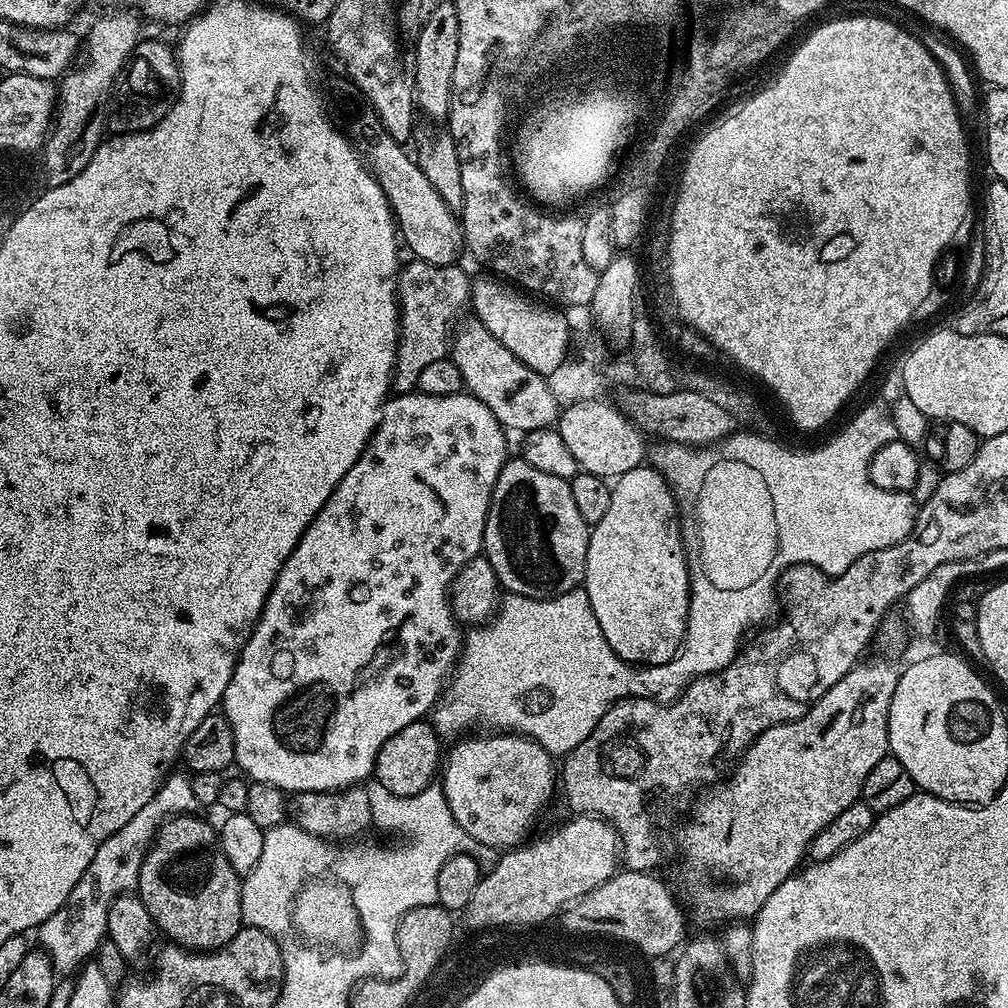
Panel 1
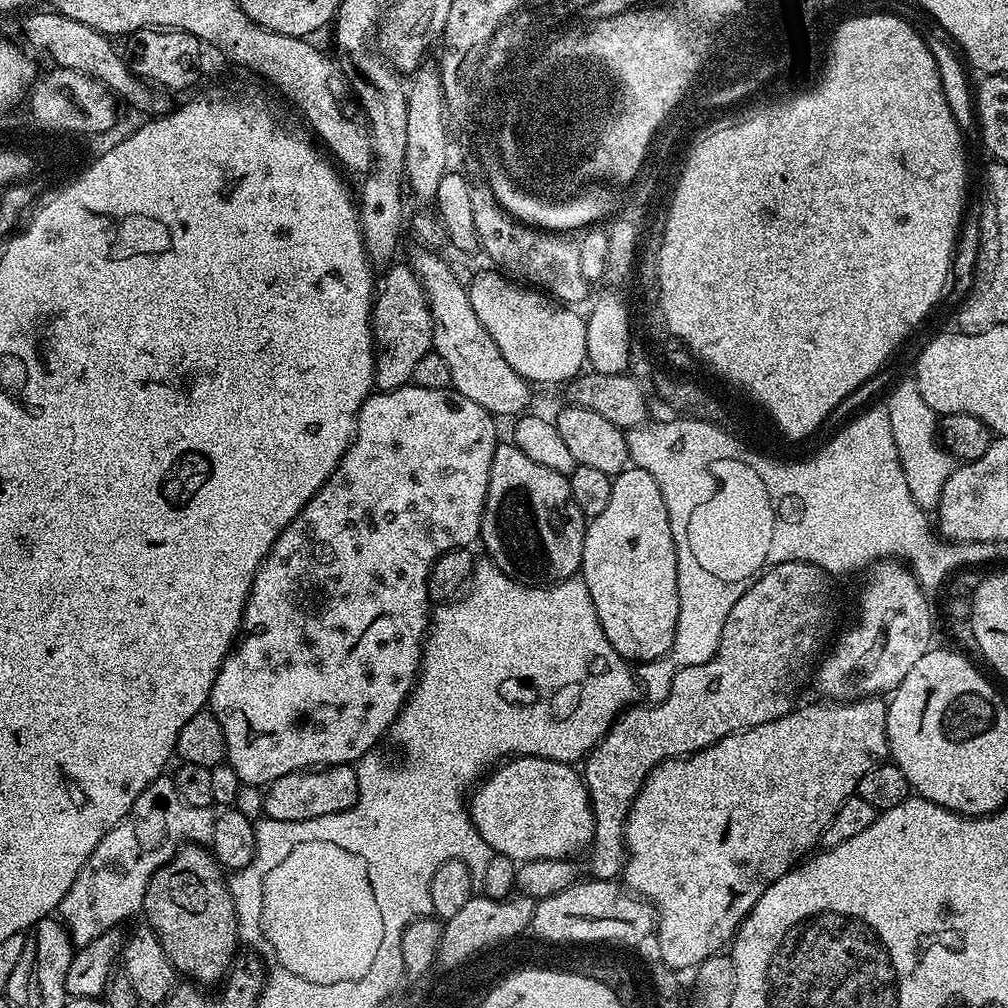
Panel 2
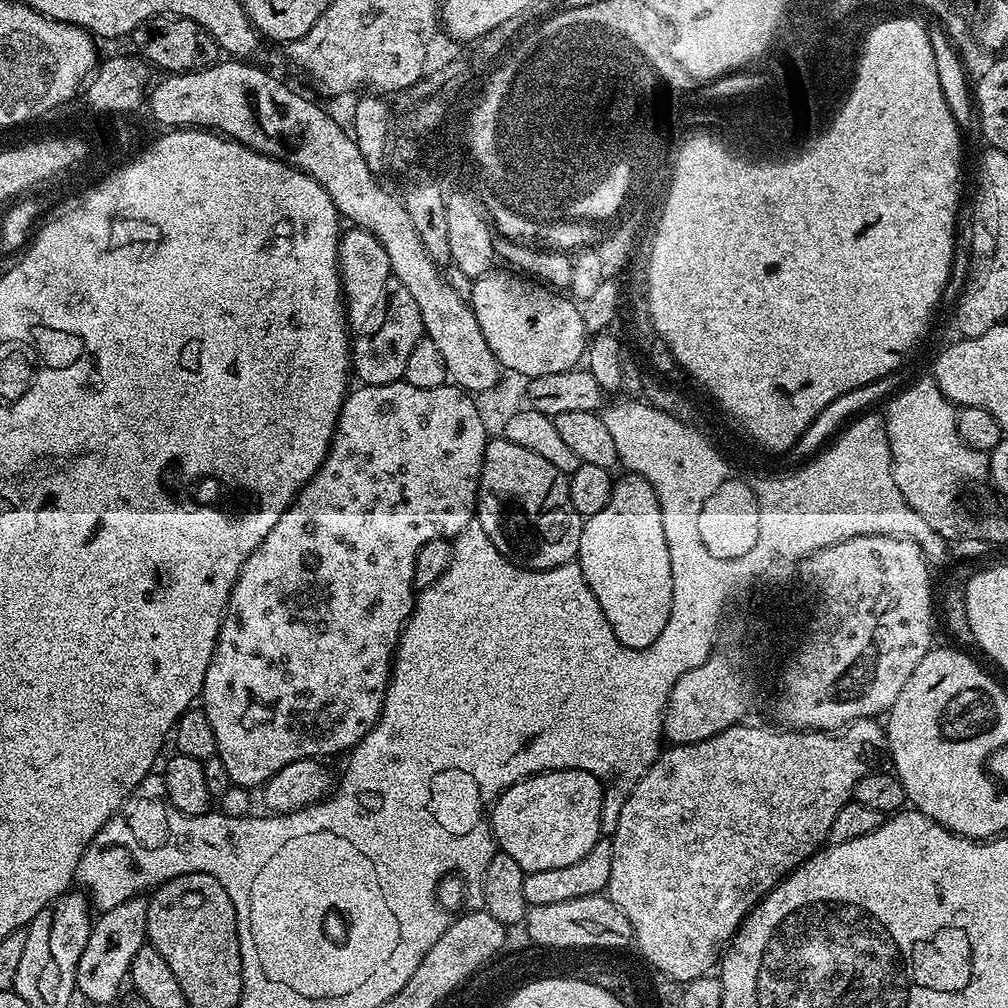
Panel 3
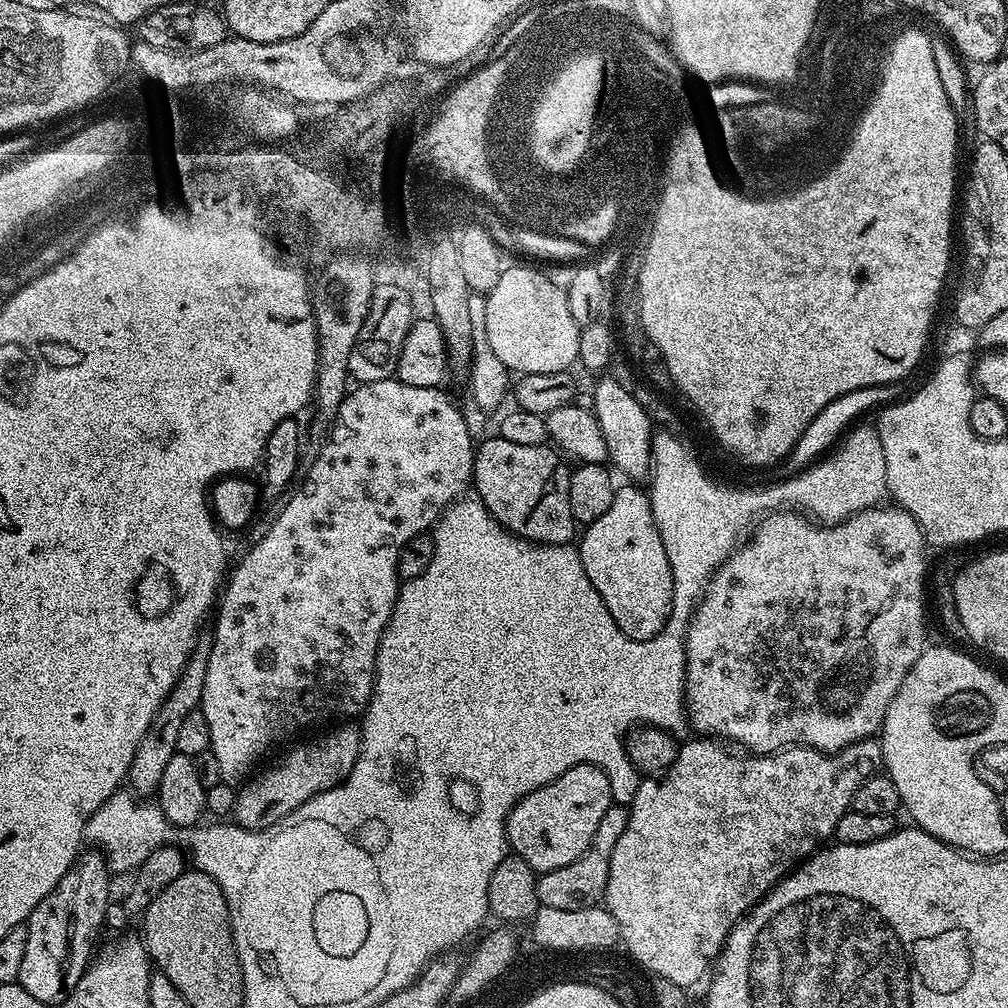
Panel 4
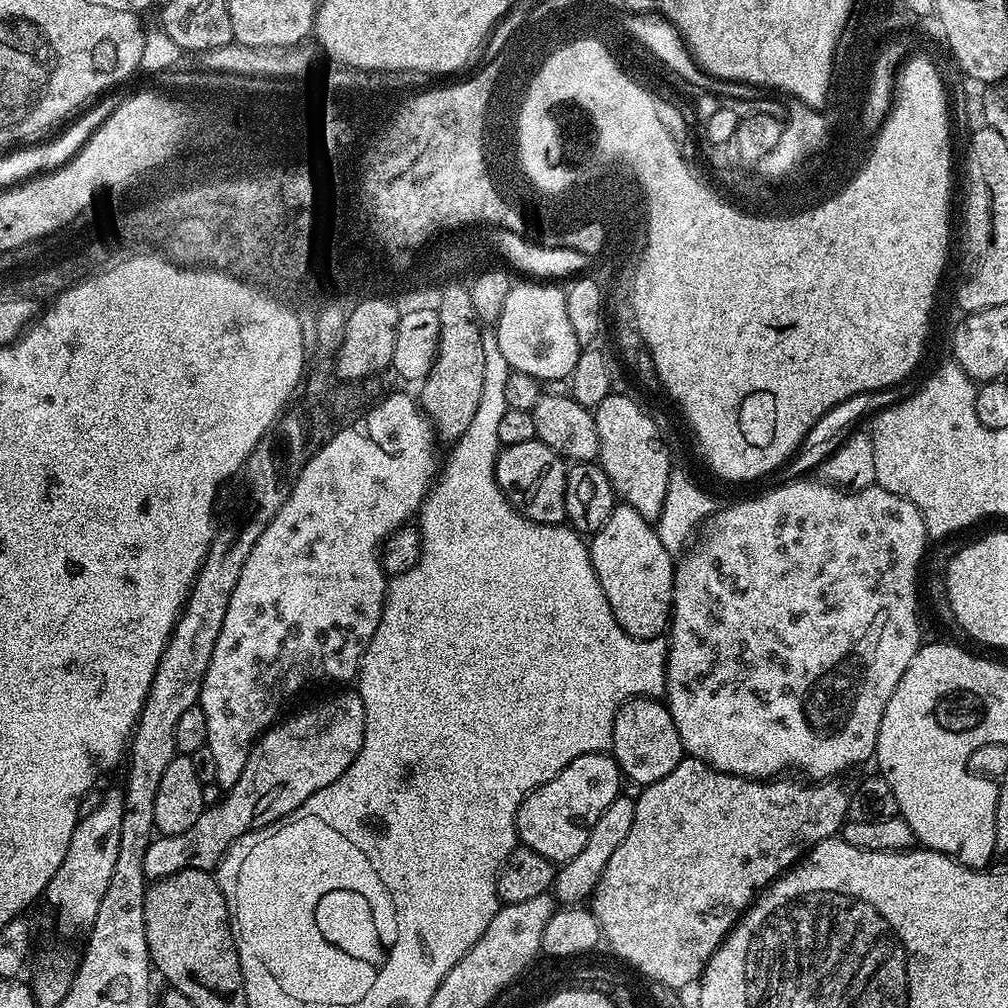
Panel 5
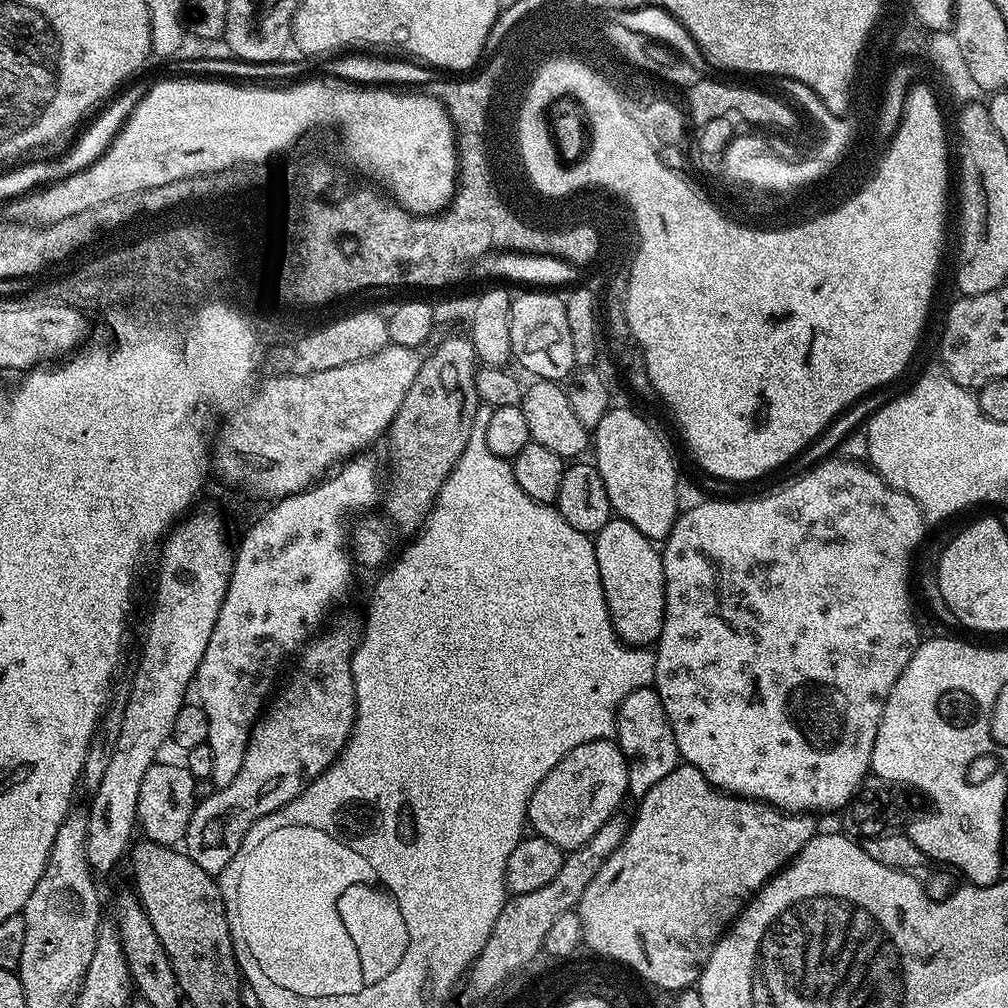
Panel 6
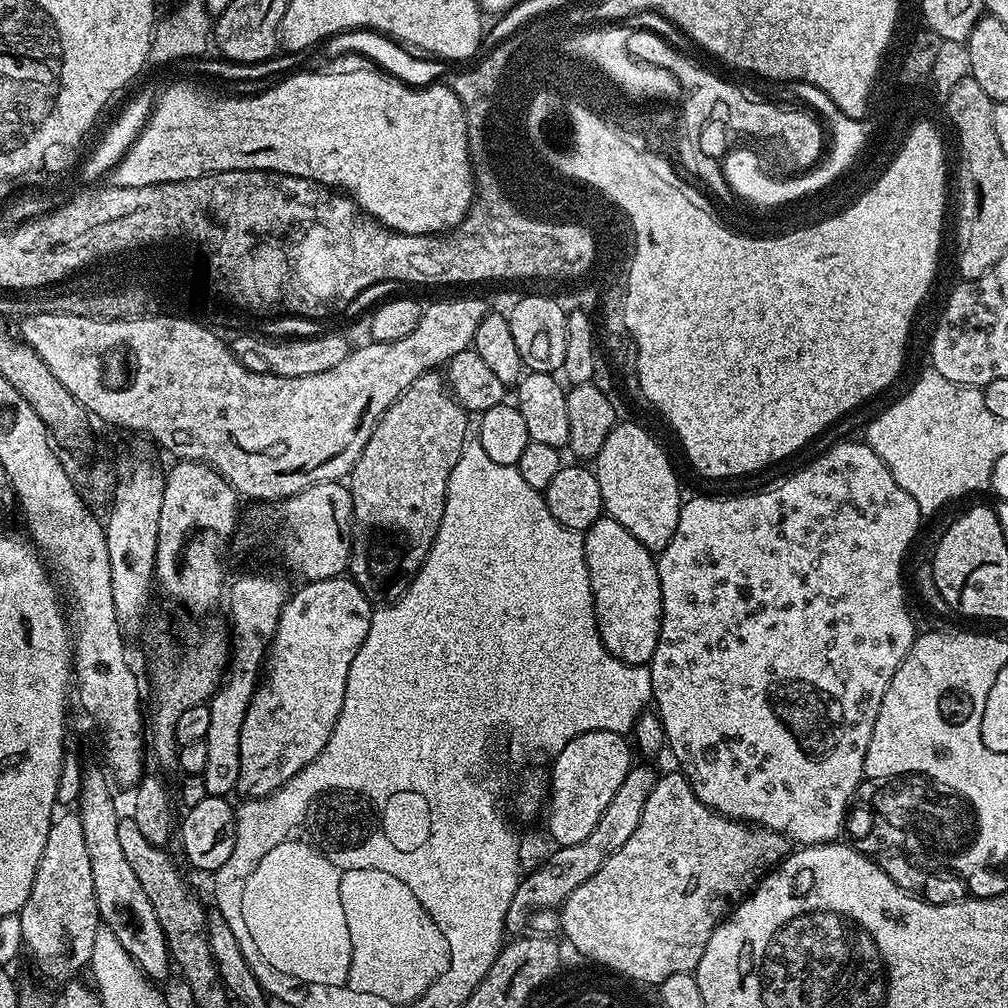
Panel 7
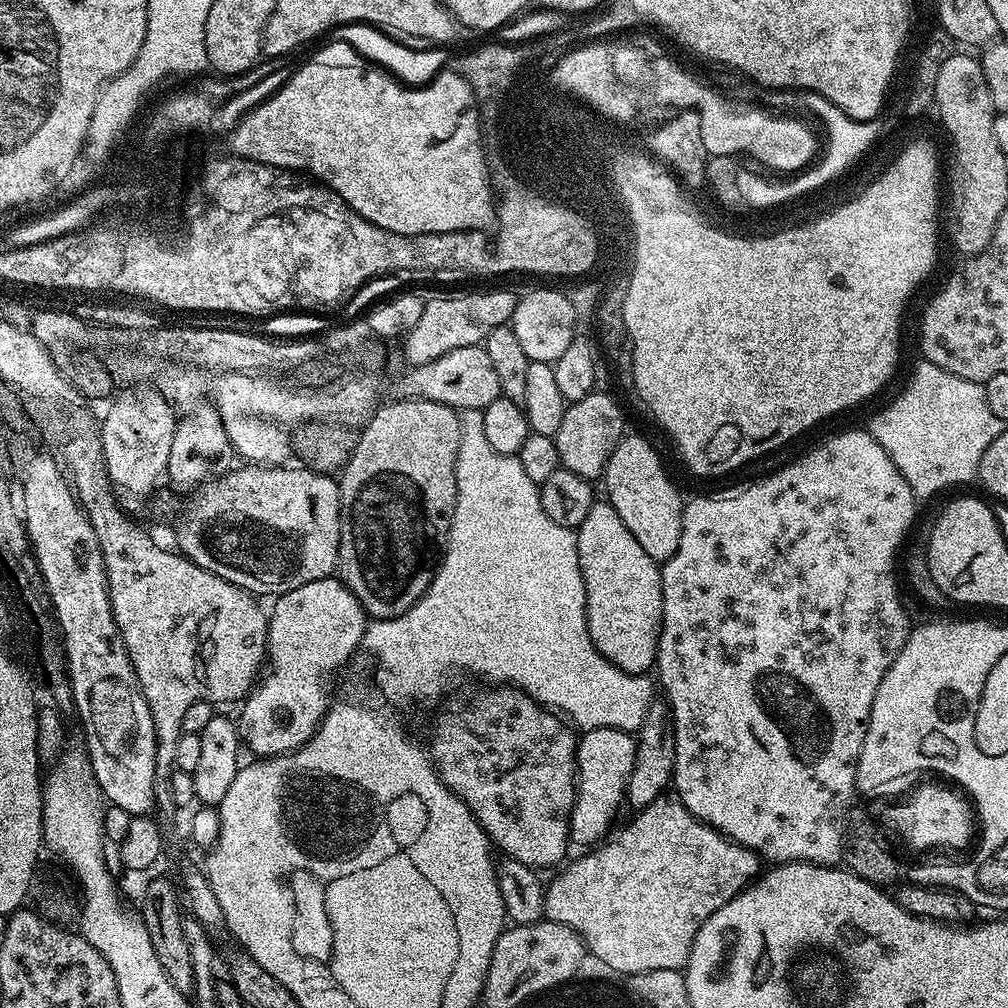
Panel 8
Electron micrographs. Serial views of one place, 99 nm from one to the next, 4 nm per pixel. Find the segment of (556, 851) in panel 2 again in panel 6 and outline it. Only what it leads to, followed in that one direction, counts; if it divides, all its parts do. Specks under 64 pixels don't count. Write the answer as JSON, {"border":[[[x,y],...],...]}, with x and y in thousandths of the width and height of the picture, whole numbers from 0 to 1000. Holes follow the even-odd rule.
{"border":[[[610,733],[590,734],[589,736],[577,736],[577,740],[569,740],[565,748],[562,748],[534,776],[530,788],[524,793],[523,816],[527,824],[533,829],[545,832],[550,839],[559,843],[576,841],[579,836],[591,826],[602,813],[608,813],[612,809],[611,801],[623,790],[623,756],[618,748],[618,744]]]}

